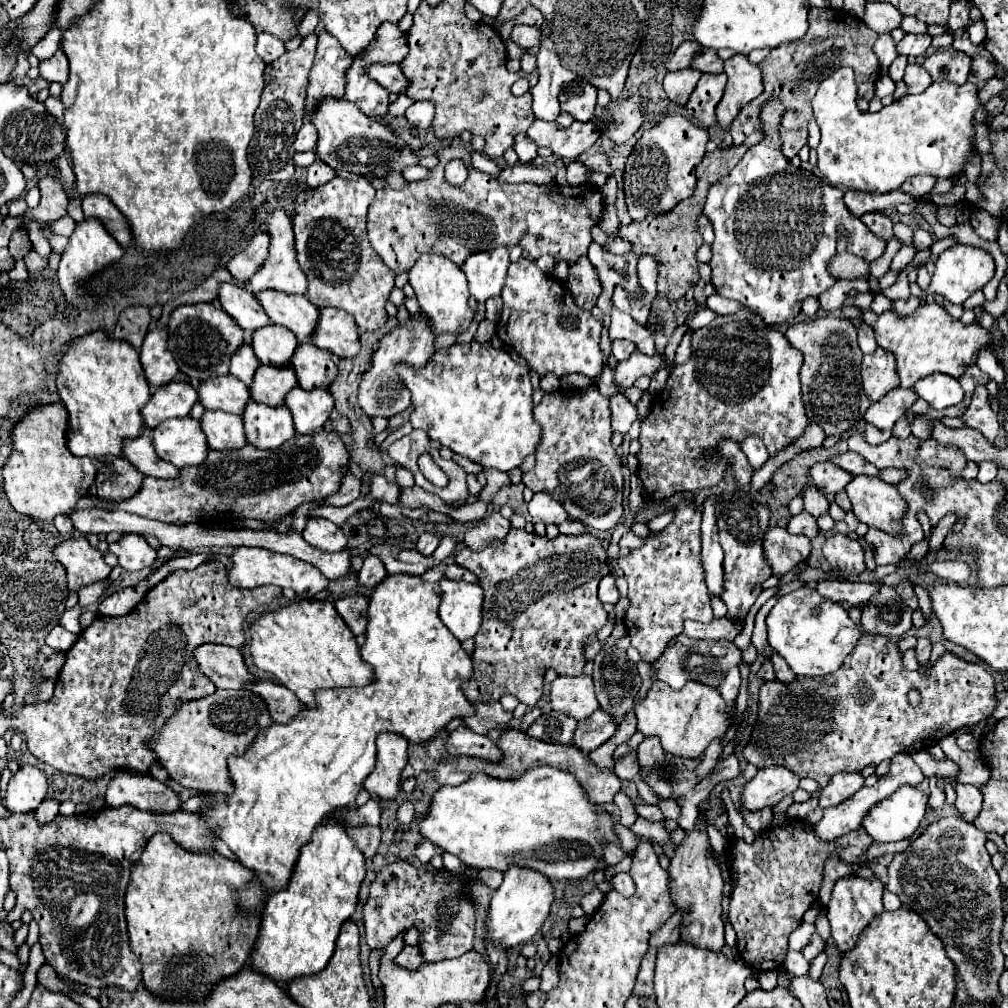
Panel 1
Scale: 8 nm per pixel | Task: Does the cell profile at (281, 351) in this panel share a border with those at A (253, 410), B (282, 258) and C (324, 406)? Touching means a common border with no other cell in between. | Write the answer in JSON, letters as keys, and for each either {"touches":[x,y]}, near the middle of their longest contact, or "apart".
{"A":"apart","B":"apart","C":"apart"}

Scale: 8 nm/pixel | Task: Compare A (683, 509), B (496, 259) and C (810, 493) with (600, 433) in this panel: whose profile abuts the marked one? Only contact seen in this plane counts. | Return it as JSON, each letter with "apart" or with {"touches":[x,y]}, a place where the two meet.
{"A":"apart","B":"apart","C":"apart"}

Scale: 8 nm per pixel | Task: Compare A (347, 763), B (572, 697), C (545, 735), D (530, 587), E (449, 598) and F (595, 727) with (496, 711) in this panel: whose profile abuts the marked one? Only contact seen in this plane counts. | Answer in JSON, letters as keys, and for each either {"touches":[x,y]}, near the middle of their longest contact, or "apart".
{"A":{"touches":[472,713]},"B":"apart","C":"apart","D":{"touches":[485,702]},"E":"apart","F":"apart"}

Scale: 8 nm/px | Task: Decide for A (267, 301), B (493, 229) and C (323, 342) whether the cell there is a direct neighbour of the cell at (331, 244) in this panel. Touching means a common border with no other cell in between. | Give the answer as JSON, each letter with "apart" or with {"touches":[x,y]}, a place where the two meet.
{"A":{"touches":[310,301]},"B":{"touches":[369,240]},"C":{"touches":[343,311]}}

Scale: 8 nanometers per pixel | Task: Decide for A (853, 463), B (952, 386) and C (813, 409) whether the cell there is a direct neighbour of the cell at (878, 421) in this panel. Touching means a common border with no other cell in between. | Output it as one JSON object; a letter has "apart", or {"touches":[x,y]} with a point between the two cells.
{"A":"apart","B":{"touches":[914,392]},"C":{"touches":[866,410]}}

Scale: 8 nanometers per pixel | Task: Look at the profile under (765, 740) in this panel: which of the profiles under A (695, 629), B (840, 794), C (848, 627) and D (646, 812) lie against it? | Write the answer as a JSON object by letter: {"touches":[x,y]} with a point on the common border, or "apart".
{"A":"apart","B":{"touches":[839,772]},"C":{"touches":[835,670]},"D":"apart"}

